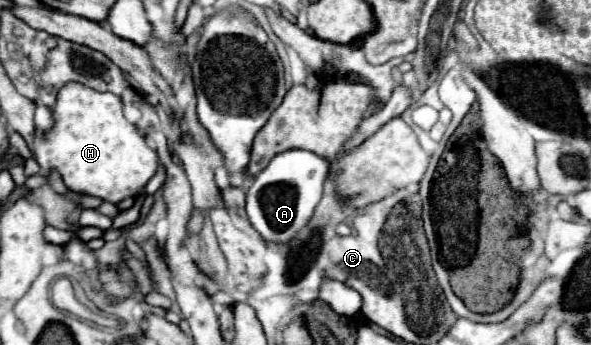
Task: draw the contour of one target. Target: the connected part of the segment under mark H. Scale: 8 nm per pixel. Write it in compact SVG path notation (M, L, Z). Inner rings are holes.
M69 82L57 94L53 118L55 118L55 126L47 134L35 138L35 144L37 144L35 160L39 162L43 176L49 176L51 170L57 170L69 190L97 196L97 198L103 198L105 202L117 204L123 198L141 194L143 186L157 172L157 154L153 148L145 144L145 138L137 132L137 128L125 120L119 96L111 92L97 92L79 82Z

